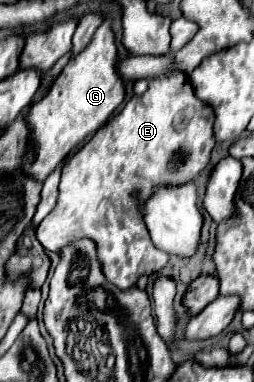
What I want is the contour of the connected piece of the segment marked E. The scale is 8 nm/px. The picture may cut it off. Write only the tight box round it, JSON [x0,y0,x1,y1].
[36,74,216,290]

